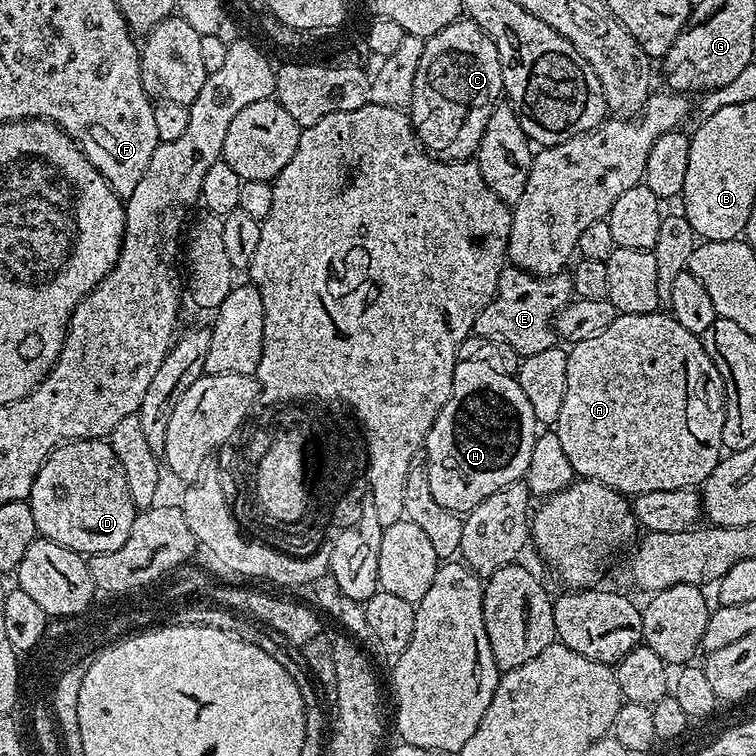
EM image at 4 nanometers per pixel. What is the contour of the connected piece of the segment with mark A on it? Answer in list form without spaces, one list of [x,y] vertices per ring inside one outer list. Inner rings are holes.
[[[653,314],[637,316],[624,329],[613,331],[602,340],[594,340],[583,349],[584,352],[568,366],[568,397],[564,403],[562,427],[558,435],[562,442],[562,450],[566,450],[566,458],[570,458],[570,466],[574,466],[577,477],[581,480],[592,480],[602,487],[619,492],[625,498],[656,498],[661,494],[688,494],[701,484],[707,485],[717,475],[716,467],[720,464],[720,455],[725,455],[724,417],[726,401],[724,399],[724,383],[722,374],[718,374],[718,366],[714,366],[712,353],[701,337],[690,334],[670,314]]]

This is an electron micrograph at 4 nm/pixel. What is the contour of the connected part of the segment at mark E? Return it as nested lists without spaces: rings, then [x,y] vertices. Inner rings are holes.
[[[515,274],[516,276],[508,276],[505,275],[503,277],[502,283],[498,289],[498,305],[500,304],[500,309],[496,312],[496,332],[501,341],[505,344],[509,344],[512,349],[520,355],[521,358],[528,358],[528,356],[532,356],[531,358],[540,358],[543,357],[545,354],[551,353],[553,351],[552,343],[557,343],[558,337],[554,331],[554,313],[552,314],[552,300],[550,297],[544,293],[544,288],[539,279],[533,278],[527,274]]]

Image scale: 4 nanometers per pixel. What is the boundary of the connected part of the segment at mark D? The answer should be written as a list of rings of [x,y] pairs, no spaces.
[[[80,460],[60,480],[56,493],[44,504],[44,509],[38,512],[38,528],[44,532],[53,544],[60,544],[72,552],[78,552],[85,558],[92,556],[112,556],[120,552],[132,540],[132,531],[136,528],[138,509],[132,500],[130,486],[120,461],[109,460]]]

